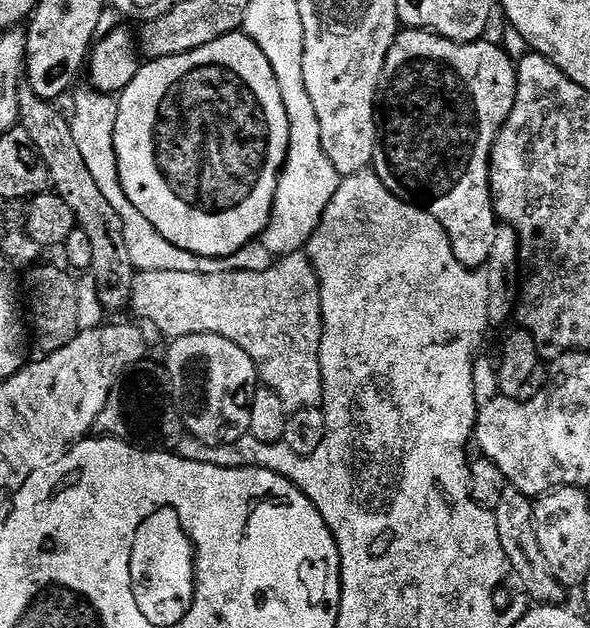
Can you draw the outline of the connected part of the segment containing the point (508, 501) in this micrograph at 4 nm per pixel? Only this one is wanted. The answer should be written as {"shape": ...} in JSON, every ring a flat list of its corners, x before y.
{"shape":[[508,486,498,505,493,509,495,522,501,535,502,546,505,547,506,557,512,572,519,577,526,591,538,604,562,604,567,593,566,588,549,571,545,563,544,552,541,551,540,540,535,529,534,500,527,497,519,488]]}

